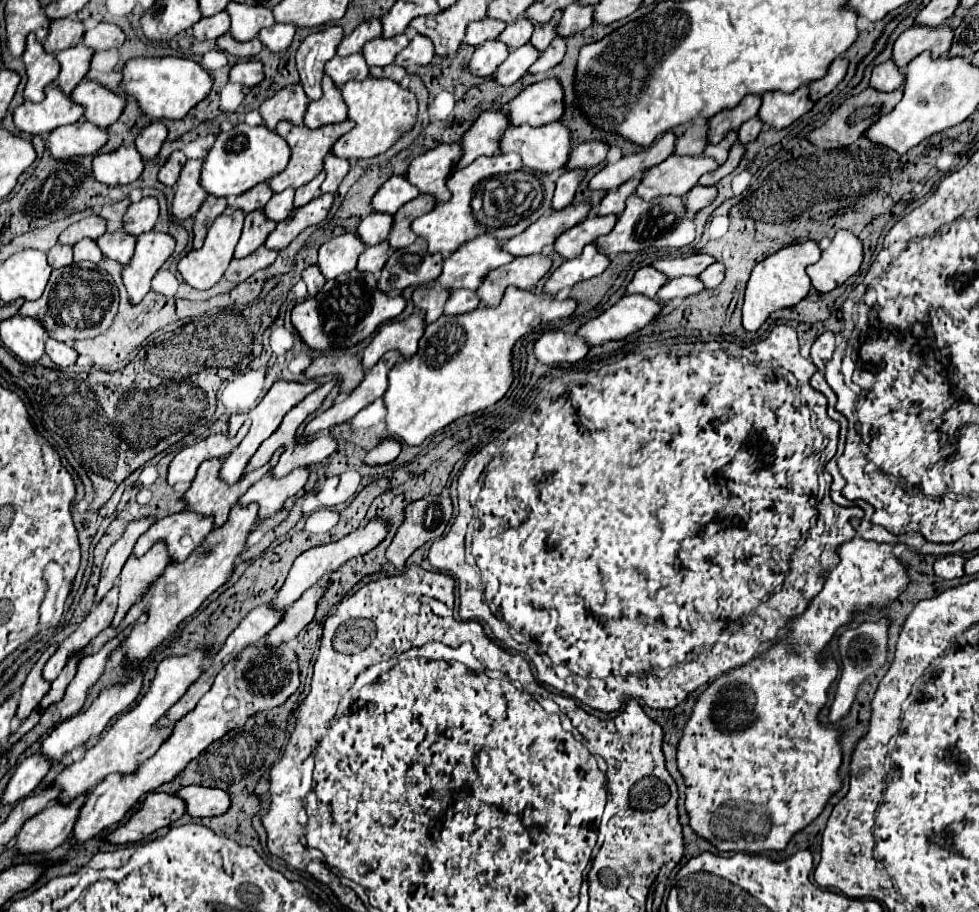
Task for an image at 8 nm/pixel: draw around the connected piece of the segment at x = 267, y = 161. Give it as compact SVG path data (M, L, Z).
M237 124L227 132L219 132L213 148L209 150L203 170L201 170L201 184L213 196L237 196L247 192L249 188L257 186L259 182L271 180L275 174L283 172L289 164L291 148L275 130L267 126L247 126Z

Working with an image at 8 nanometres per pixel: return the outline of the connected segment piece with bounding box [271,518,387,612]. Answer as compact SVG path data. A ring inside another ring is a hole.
M381 518L381 520L371 520L365 528L357 528L355 532L347 534L345 538L337 540L337 542L329 542L329 544L323 544L323 546L315 546L315 548L309 548L305 550L301 556L297 556L297 560L293 562L291 566L291 572L285 580L285 584L279 588L279 592L275 594L271 606L277 610L277 612L283 612L285 608L289 608L295 600L299 600L299 596L311 588L313 584L317 584L319 580L327 578L331 572L335 572L337 568L341 568L345 562L349 562L351 558L355 556L363 556L365 552L373 550L383 538L387 536L387 520Z

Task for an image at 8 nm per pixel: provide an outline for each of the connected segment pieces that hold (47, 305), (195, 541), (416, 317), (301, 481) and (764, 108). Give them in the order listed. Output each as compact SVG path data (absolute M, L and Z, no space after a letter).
M73 262L67 268L53 270L43 296L39 300L23 302L19 314L39 318L51 338L73 344L75 340L95 338L103 334L113 324L117 310L119 310L119 290L113 276L95 264Z
M188 508L157 520L135 544L133 556L143 556L155 542L165 542L173 562L185 562L213 530L213 518L203 518Z
M415 312L405 320L383 324L361 354L363 370L369 370L373 364L377 364L379 358L389 350L399 350L403 358L411 358L417 352L417 342L423 336L423 330L425 322L421 312Z
M297 468L291 474L273 480L271 476L263 476L257 484L253 484L237 504L259 504L259 520L271 518L283 510L287 498L295 496L307 482L307 470Z
M807 86L797 88L791 94L765 92L761 96L761 100L763 100L763 104L759 108L761 122L765 122L777 130L791 126L797 118L801 118L813 106L813 102L809 100L809 88Z

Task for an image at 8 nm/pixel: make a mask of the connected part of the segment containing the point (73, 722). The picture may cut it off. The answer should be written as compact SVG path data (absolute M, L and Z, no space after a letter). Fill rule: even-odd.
M137 676L137 678L135 678L133 682L129 682L129 684L123 684L123 686L117 684L117 686L105 688L105 690L93 700L93 704L91 704L85 712L79 712L79 714L75 714L75 716L63 720L61 724L57 724L57 726L53 728L53 732L41 742L41 754L47 756L47 758L51 760L51 764L59 764L59 762L65 758L65 754L69 754L73 748L77 748L77 746L87 746L87 742L89 742L91 736L99 736L99 734L107 728L107 724L111 722L111 718L115 718L117 714L125 712L125 710L135 702L135 698L139 696L139 690L141 690L141 680L143 680L143 676Z

